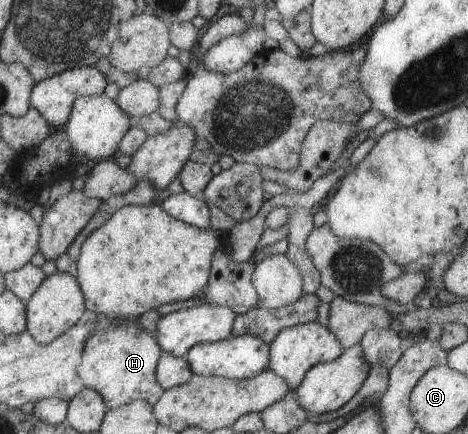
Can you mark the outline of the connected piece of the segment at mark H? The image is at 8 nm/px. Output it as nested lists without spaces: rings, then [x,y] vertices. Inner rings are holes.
[[[124,318],[122,321],[112,321],[110,325],[96,326],[85,337],[81,362],[76,366],[76,373],[86,387],[99,393],[107,409],[128,405],[136,399],[142,399],[150,406],[154,405],[163,393],[156,381],[156,365],[161,352],[155,338],[138,325],[130,325]]]

